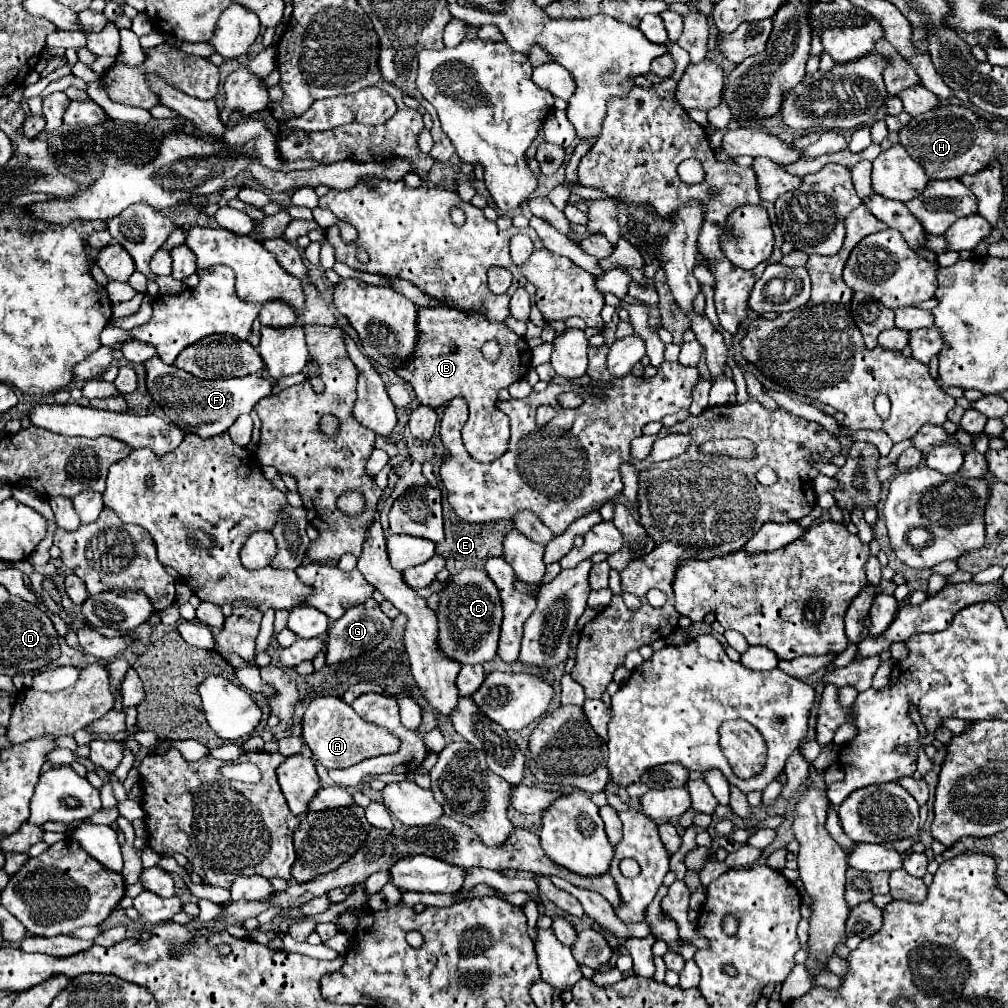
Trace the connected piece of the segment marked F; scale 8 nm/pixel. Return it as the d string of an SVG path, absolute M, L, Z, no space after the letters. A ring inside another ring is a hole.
M159 356L149 358L145 362L147 370L147 390L151 398L165 410L169 420L185 430L185 434L197 434L199 438L213 438L217 434L223 434L237 416L251 412L251 408L265 396L269 396L273 384L269 378L251 374L243 378L229 378L229 380L201 380L193 374L177 368L175 364L169 366L161 362Z

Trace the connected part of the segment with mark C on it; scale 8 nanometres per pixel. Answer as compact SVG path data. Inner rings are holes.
M465 568L455 576L453 582L445 584L439 592L441 602L437 610L439 618L439 646L449 656L461 664L483 664L497 654L499 630L501 630L501 598L493 580L483 570Z

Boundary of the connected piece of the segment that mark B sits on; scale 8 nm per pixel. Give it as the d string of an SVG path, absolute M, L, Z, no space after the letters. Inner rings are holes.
M447 306L419 308L417 330L417 350L409 364L395 370L397 376L411 382L417 400L431 408L441 408L455 396L463 396L471 412L463 434L467 452L481 462L497 460L509 444L509 418L495 408L497 392L519 382L529 372L529 346L525 338L511 332L503 322L489 322L481 314L465 314ZM487 340L501 344L497 362L489 362L481 354L481 346Z

